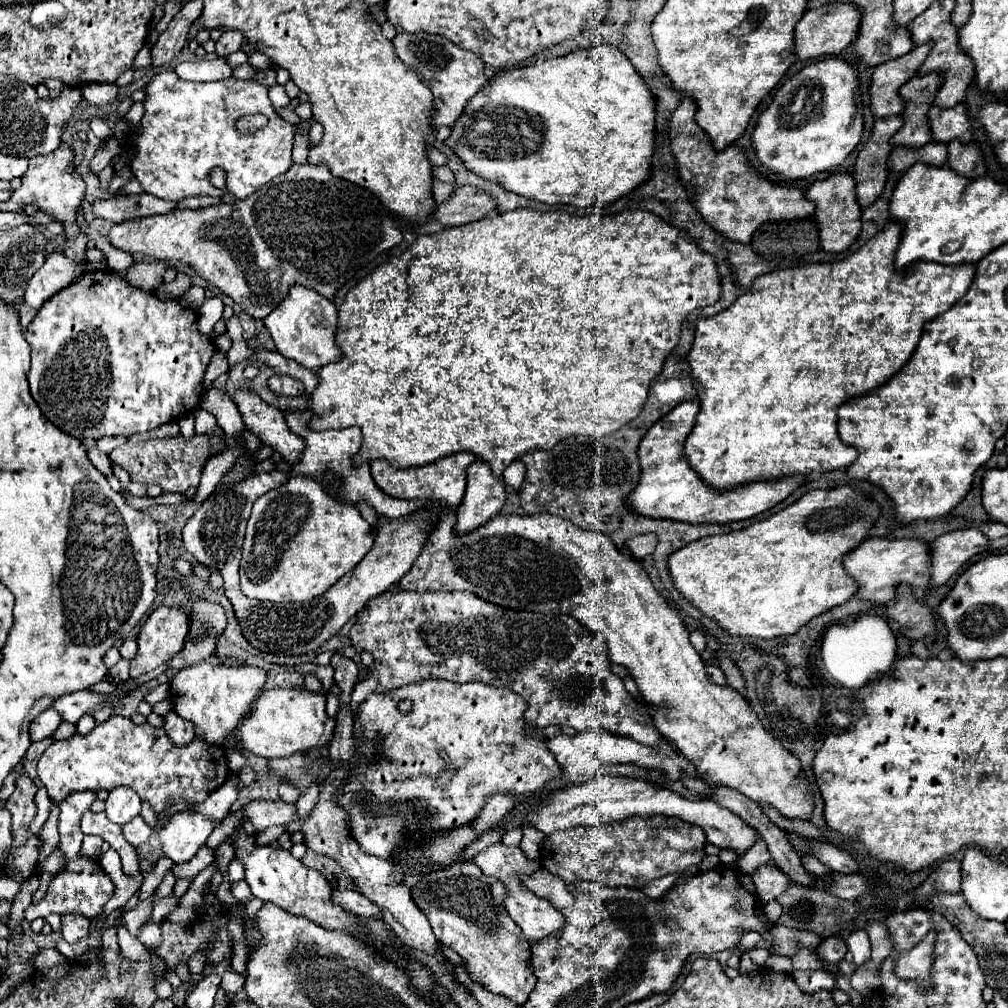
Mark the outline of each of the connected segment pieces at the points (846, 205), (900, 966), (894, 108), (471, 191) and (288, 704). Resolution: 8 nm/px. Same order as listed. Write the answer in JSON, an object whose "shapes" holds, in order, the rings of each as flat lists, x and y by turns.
{"shapes":[[[833,173,821,181,815,181,807,189,807,197,815,203,815,217,821,231,821,247,827,253,845,251,861,231,861,207,857,203,855,193,855,177,853,173]],[[929,931,927,937,917,943,911,951,901,953,895,965,895,975,901,979,913,979,919,983,921,991,929,991,933,989,933,981,931,981,931,967,933,967,933,947,935,947,935,931]],[[931,43,917,45,907,55,901,55,893,61,875,67,871,89,869,89,875,117,891,117,905,111,905,101,899,89,919,71,931,47,933,47]],[[463,185,451,195,449,201,437,205,433,217,445,227,455,227,479,221,495,209,497,203,493,197,489,197,487,191,473,185]],[[269,689,263,691,255,701,255,711,239,727,237,751,251,751,265,759,291,757,295,753,309,753,323,749,331,743,335,731,335,719,325,711,325,695,311,691,293,689]]]}

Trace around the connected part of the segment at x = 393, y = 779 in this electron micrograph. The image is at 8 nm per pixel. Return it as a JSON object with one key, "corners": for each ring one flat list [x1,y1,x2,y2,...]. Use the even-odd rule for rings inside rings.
{"corners":[[419,681,417,685,405,685,405,689,395,689,393,693,379,693,379,695,367,697,359,705,359,717,355,719,353,731,359,737,371,739,373,745,377,745,375,743,377,737,381,737,383,753,375,753,377,763,367,763,359,753,355,753,357,769,347,779,347,783,343,785,343,791,337,797,337,801,341,801,341,805,345,803,345,809,349,809,349,817,353,817,353,837,357,837,357,843,363,845,365,853,385,859,385,857,389,857,389,849,393,849,393,845,397,845,395,841,399,839,401,833,413,831,413,837,417,837,417,835,421,835,421,831,449,829,453,825,463,825,465,821,473,821,473,817,479,817,479,813,483,811,483,805,485,805,485,797,489,797,489,793,495,793,495,791,531,793,533,789,541,789,541,785,545,785,545,781,549,781,549,777,557,777,557,761,553,761,553,757,549,757,549,749,545,749,545,745,541,745,541,741,545,741,545,737,527,737,523,733,523,729,525,729,525,721,521,721,523,711,525,711,525,701,521,701,521,697,517,697,517,693,509,693,509,689,497,689,497,687,483,685,483,683,459,685,459,683,449,683,449,681],[403,699,409,699,413,703,413,709,409,713,399,711,399,703],[509,745,517,745,517,753,509,753]]}

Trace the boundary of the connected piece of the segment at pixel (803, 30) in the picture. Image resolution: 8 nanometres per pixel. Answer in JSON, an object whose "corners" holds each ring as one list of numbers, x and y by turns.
{"corners":[[827,3,819,9,811,9,803,15,803,19,797,23,795,29,795,49,797,49,797,59,817,59,823,55,839,55,845,47,849,47,857,39,861,23,861,9,853,3]]}

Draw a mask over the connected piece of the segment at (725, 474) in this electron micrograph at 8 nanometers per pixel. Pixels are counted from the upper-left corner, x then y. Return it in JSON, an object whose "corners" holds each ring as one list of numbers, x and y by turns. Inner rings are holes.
{"corners":[[889,223,883,231,875,233,861,249,857,249,853,255,845,259,835,261,823,261,823,263,809,263,803,267,791,267,791,269,775,269,771,273,765,273,753,281,751,289,737,297,733,305,729,305,725,311,713,315,713,317,699,317,697,319,697,331,693,347,687,355,691,365,691,375,695,379,697,395,701,401,701,411,697,415,697,423,685,441,685,455,691,463,691,467,703,477,707,485,711,485,717,491,727,491,733,487,739,487,743,483,755,481,755,479,775,479,775,477,787,477,787,475,811,475,815,471,835,471,849,467,855,457,857,449,843,443,837,433,837,409,841,403,849,401,851,397,869,393,877,387,881,387,891,375,895,375,913,355,923,325,929,319,935,319,937,315,951,309,969,289,973,277,975,277,975,265,973,263,959,263,959,265,941,265,941,263,915,263,905,269,895,267,895,253,901,241,903,227,899,223]]}

